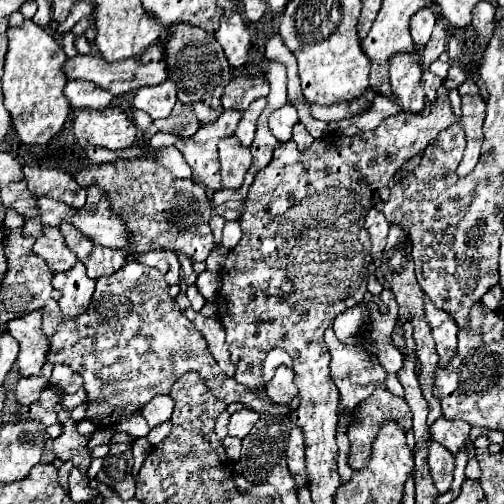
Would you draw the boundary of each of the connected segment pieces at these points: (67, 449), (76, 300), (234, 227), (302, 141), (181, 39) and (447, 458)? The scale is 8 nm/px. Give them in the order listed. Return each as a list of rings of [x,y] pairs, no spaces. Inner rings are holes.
[[[56,407],[60,415],[60,423],[64,425],[64,433],[54,441],[54,453],[62,461],[71,461],[74,467],[80,469],[83,475],[87,474],[92,463],[92,451],[88,449],[90,435],[82,435],[76,429],[76,421],[70,417],[70,411]]]
[[[78,261],[66,273],[56,273],[52,279],[52,285],[56,285],[56,289],[62,291],[62,297],[58,303],[60,303],[60,309],[64,315],[76,317],[76,315],[82,315],[88,311],[96,281],[92,281],[86,275],[82,261]]]
[[[226,221],[226,227],[224,227],[224,233],[222,233],[222,245],[226,249],[234,249],[236,243],[240,241],[242,237],[242,229],[236,221]]]
[[[296,123],[296,129],[294,129],[294,137],[292,137],[298,145],[300,151],[306,151],[312,143],[314,143],[314,137],[306,131],[306,127],[302,123]]]
[[[180,23],[180,25],[170,25],[166,29],[166,39],[162,41],[164,41],[166,61],[168,61],[168,79],[176,83],[178,99],[182,103],[192,105],[200,123],[216,121],[222,113],[220,97],[224,85],[228,85],[228,81],[232,79],[232,71],[224,57],[224,51],[214,39],[214,33]]]
[[[432,441],[430,453],[428,453],[428,465],[430,465],[430,475],[434,479],[438,493],[446,493],[450,489],[450,483],[452,483],[454,455],[446,447],[442,447],[440,443]]]

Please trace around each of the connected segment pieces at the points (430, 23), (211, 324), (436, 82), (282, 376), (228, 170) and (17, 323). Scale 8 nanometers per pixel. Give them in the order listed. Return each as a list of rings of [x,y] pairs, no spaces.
[[[424,7],[422,11],[418,11],[412,21],[410,21],[410,33],[412,33],[412,39],[418,47],[424,47],[428,41],[430,41],[430,35],[432,35],[432,29],[436,25],[436,17],[434,13]]]
[[[178,293],[176,301],[182,305],[182,311],[192,319],[192,323],[196,325],[198,331],[202,331],[206,343],[208,343],[208,349],[210,353],[214,355],[214,359],[218,361],[220,369],[228,375],[228,377],[234,377],[236,373],[236,365],[232,365],[232,359],[230,359],[230,349],[228,349],[228,343],[224,341],[224,327],[222,327],[222,321],[218,317],[206,317],[202,313],[196,313],[192,311],[188,299],[184,293]]]
[[[424,71],[424,75],[422,75],[422,87],[424,87],[426,97],[430,101],[436,101],[436,91],[438,91],[440,85],[442,85],[442,79],[438,75],[434,75],[430,71]]]
[[[280,365],[272,377],[272,381],[268,381],[268,385],[264,387],[266,389],[266,395],[274,401],[274,403],[280,403],[280,405],[286,405],[290,403],[296,395],[298,395],[298,389],[294,385],[294,371],[290,367],[284,367]]]
[[[228,137],[218,145],[220,165],[222,165],[222,183],[226,189],[238,189],[244,183],[244,175],[252,165],[250,147],[240,145],[236,137]]]
[[[42,311],[28,313],[24,317],[12,319],[6,331],[20,343],[18,367],[24,377],[42,375],[42,367],[50,349],[48,337],[42,331]]]

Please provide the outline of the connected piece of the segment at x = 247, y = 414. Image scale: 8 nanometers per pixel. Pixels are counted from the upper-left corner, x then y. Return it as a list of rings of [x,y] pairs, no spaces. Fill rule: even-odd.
[[[242,409],[242,411],[232,413],[230,425],[228,425],[228,435],[244,439],[250,433],[250,429],[256,425],[258,419],[260,419],[260,415],[252,409]]]

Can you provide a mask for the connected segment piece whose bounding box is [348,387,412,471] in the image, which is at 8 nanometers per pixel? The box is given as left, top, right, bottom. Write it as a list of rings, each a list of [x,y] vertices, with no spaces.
[[[376,389],[366,401],[360,401],[356,405],[356,413],[358,413],[358,419],[350,425],[348,429],[348,437],[350,437],[350,451],[348,451],[348,465],[358,471],[362,467],[368,465],[370,461],[370,455],[372,455],[372,443],[380,431],[380,425],[384,425],[384,421],[396,421],[400,425],[402,431],[410,431],[412,429],[412,413],[406,405],[406,401],[402,397],[396,397],[392,395],[388,389]]]

